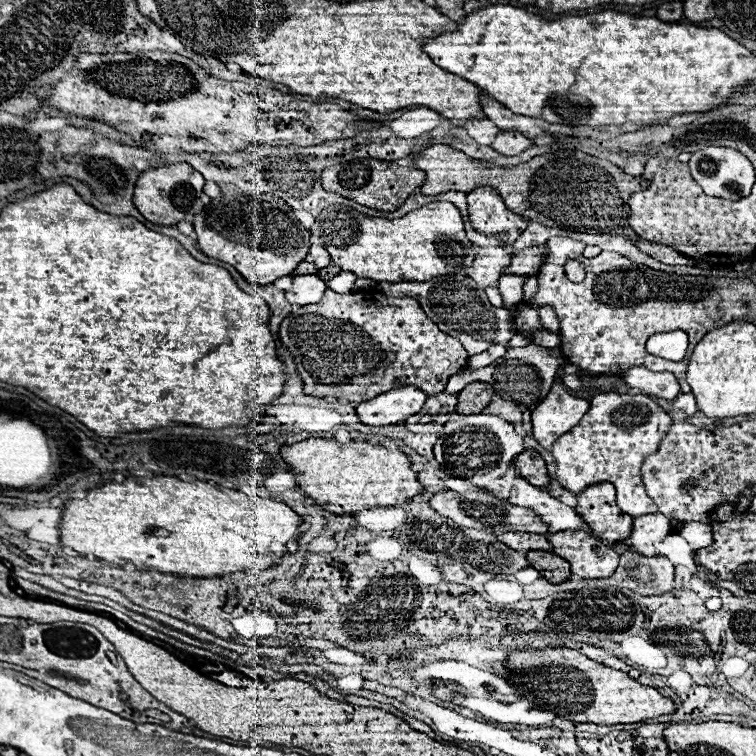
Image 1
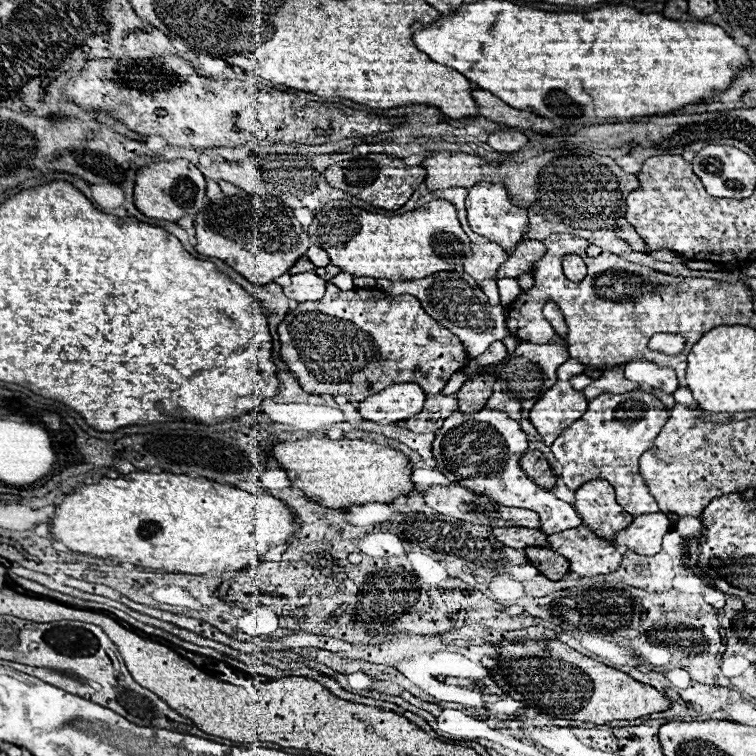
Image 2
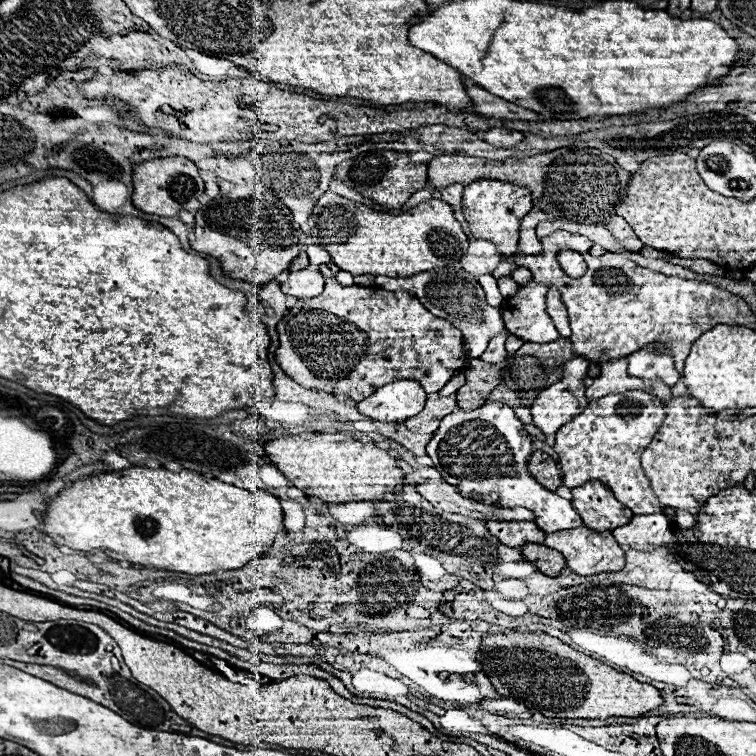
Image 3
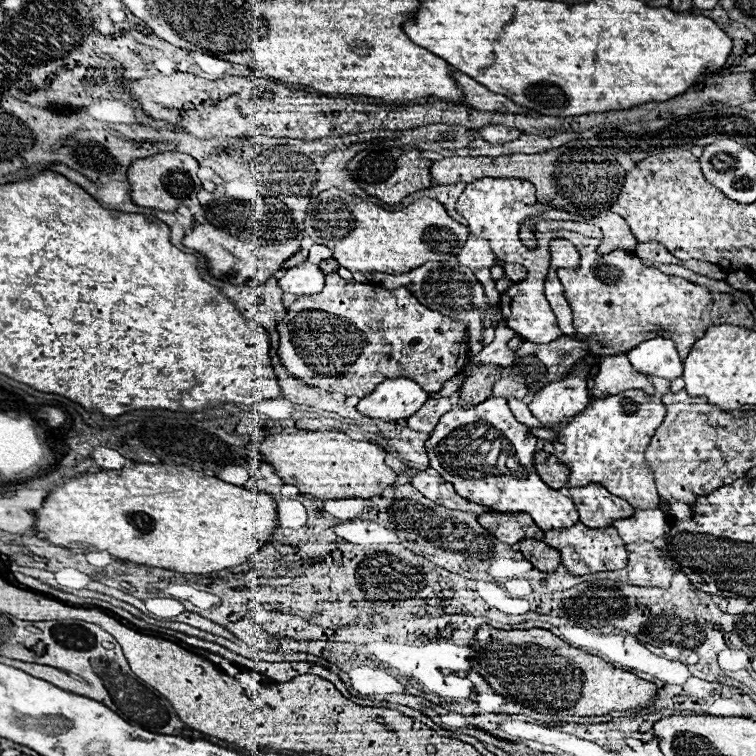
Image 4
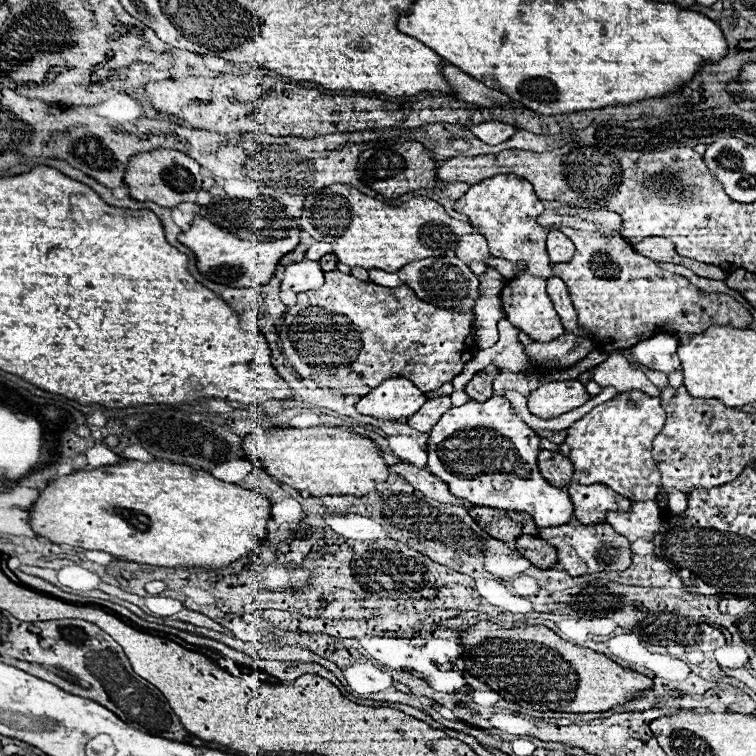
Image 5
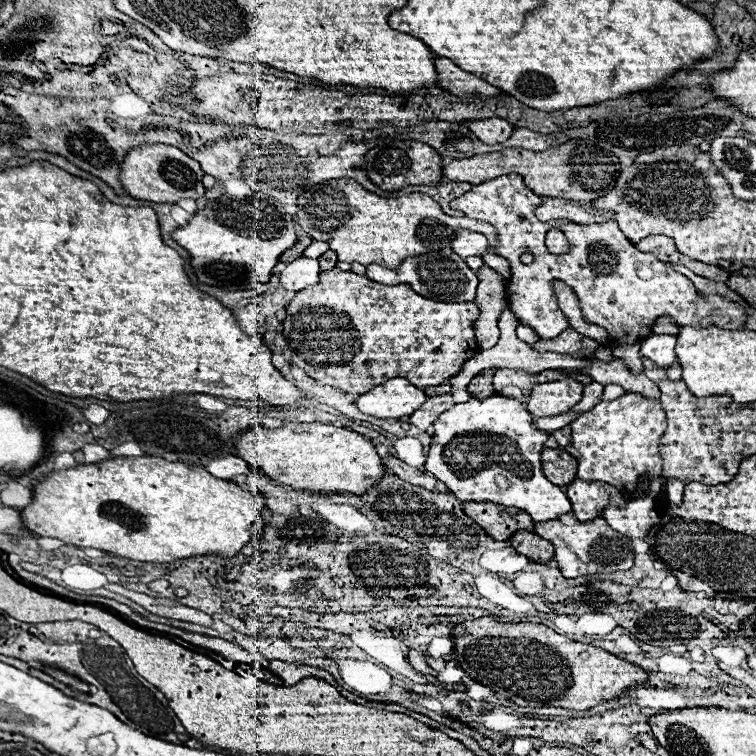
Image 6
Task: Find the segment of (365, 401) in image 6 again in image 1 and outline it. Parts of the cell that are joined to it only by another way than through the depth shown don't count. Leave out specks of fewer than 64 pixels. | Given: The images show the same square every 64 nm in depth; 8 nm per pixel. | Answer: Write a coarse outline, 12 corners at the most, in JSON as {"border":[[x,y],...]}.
{"border":[[414,386],[394,388],[362,402],[362,424],[402,424],[418,414],[426,394]]}

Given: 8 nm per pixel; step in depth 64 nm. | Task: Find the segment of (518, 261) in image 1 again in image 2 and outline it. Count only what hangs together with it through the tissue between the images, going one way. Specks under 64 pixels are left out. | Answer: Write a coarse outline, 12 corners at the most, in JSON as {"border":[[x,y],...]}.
{"border":[[522,240],[498,270],[498,278],[534,272],[546,254],[536,240]]}

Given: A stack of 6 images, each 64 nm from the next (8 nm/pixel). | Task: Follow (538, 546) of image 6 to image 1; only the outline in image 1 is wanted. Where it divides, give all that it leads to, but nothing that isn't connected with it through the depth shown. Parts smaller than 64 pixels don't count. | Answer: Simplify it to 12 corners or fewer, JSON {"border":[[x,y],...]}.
{"border":[[528,552],[528,562],[550,584],[570,578],[570,564],[552,552]]}

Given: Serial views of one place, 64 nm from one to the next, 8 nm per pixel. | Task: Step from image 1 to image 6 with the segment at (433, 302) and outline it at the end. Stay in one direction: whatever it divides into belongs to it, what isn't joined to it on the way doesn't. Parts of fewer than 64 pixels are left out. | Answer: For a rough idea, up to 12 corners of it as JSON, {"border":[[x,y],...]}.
{"border":[[450,248],[366,268],[386,286],[410,284],[440,302],[472,302],[476,274]]}

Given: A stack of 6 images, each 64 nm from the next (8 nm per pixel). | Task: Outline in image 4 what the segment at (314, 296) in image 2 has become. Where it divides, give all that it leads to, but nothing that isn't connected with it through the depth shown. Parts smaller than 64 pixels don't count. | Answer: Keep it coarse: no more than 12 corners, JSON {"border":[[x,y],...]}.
{"border":[[304,262],[286,270],[280,282],[284,292],[296,296],[318,294],[324,274]]}

